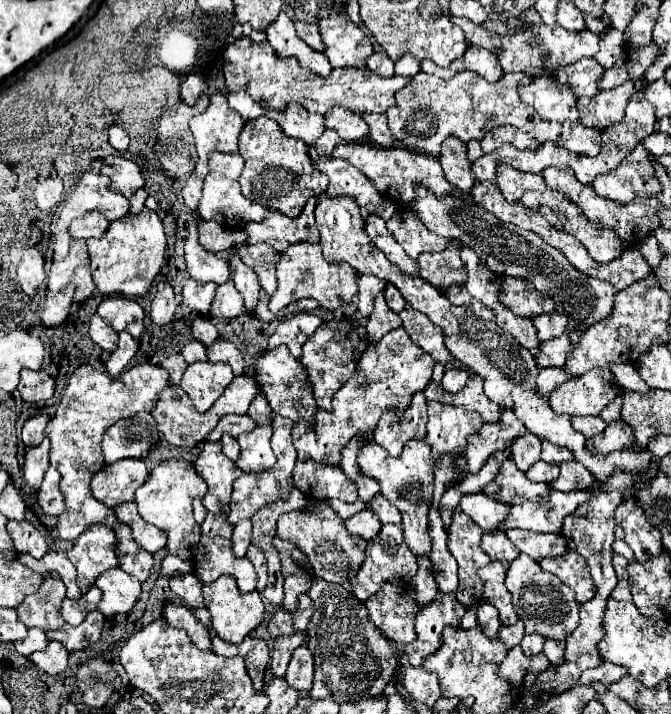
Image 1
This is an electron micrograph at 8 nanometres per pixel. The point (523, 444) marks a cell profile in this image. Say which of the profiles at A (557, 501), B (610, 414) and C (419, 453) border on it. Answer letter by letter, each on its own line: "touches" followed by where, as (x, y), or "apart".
A: apart
B: apart
C: apart

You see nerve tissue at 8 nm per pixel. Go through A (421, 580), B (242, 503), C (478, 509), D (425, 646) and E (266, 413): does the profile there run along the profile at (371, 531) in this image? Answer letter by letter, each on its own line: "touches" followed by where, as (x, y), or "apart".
A: apart
B: apart
C: apart
D: apart
E: apart

